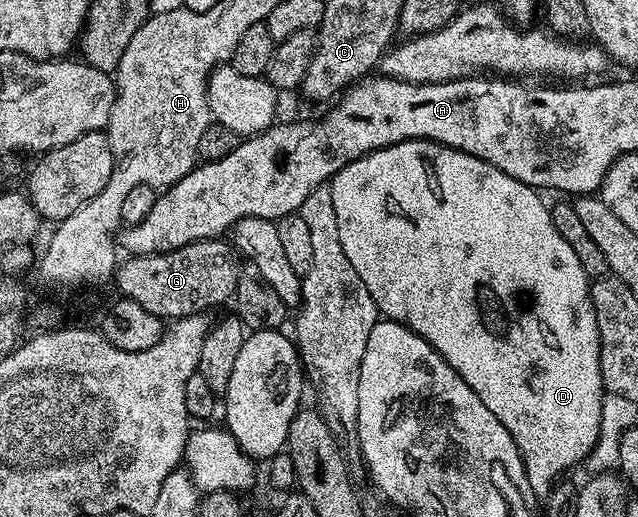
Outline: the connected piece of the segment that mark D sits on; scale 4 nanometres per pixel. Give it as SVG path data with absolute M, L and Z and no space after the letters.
M404 140L374 152L366 152L365 155L360 156L355 162L343 166L343 170L339 170L331 181L331 198L335 201L335 218L339 218L339 243L343 246L343 254L347 254L347 258L351 261L351 266L355 266L359 278L363 278L363 286L367 286L367 290L371 293L371 298L375 298L375 306L378 313L384 319L394 320L396 324L406 324L412 332L419 334L419 338L423 338L428 342L449 363L451 370L458 372L463 378L463 382L467 382L467 386L471 386L471 390L475 390L475 394L479 394L479 402L483 402L483 406L487 406L487 410L491 410L491 414L495 414L495 418L499 418L499 422L503 422L505 429L513 436L515 446L521 451L521 457L525 463L527 482L531 482L531 490L534 497L537 498L548 496L553 485L568 473L565 471L568 468L575 467L576 464L578 467L595 446L595 442L599 438L601 407L607 395L605 383L601 381L601 339L599 338L599 326L595 318L595 306L591 302L591 294L589 293L591 278L585 273L583 266L579 266L579 258L575 254L575 250L571 250L571 246L567 246L566 240L563 239L563 234L559 234L559 230L555 230L555 222L553 221L550 205L548 203L545 205L541 201L541 196L542 193L538 189L530 188L528 184L511 178L511 174L503 174L503 170L491 166L487 161L475 158L466 152L457 152L455 149L446 146L446 144L440 144L434 140Z

